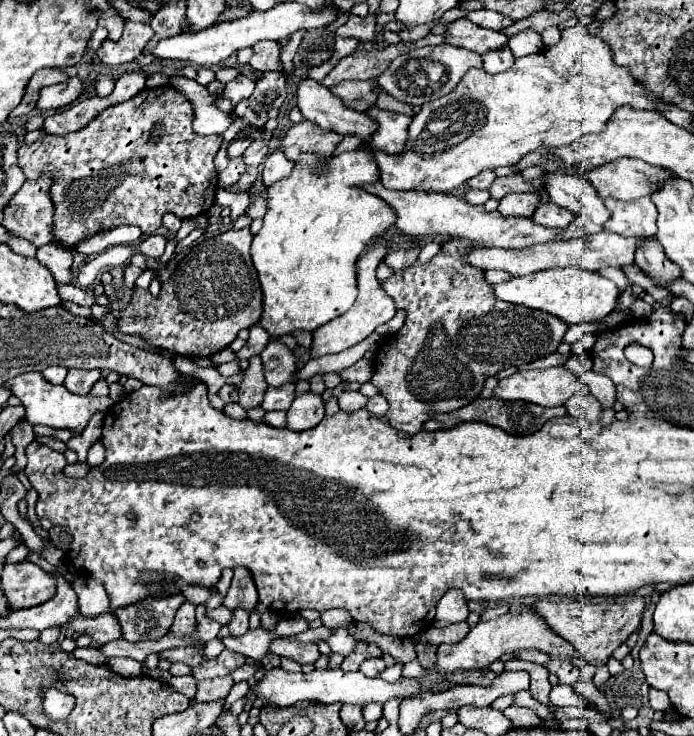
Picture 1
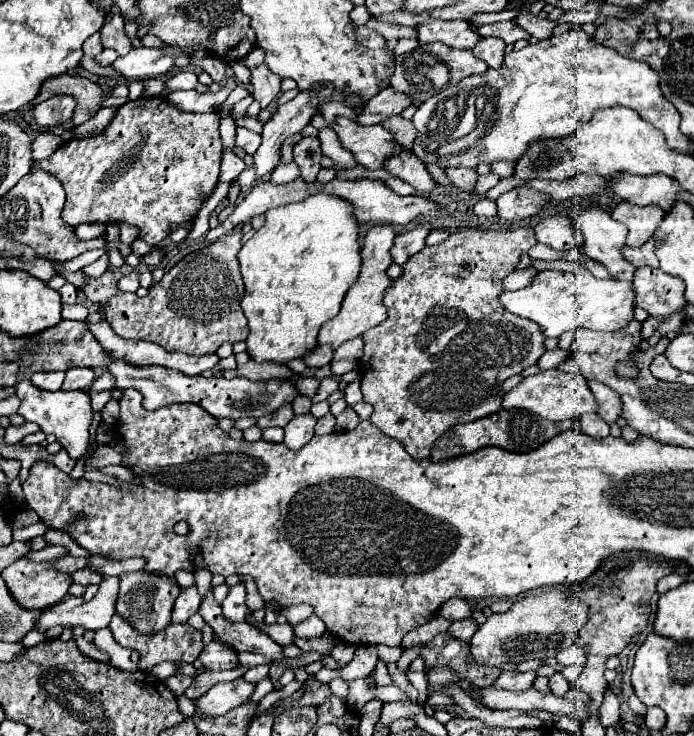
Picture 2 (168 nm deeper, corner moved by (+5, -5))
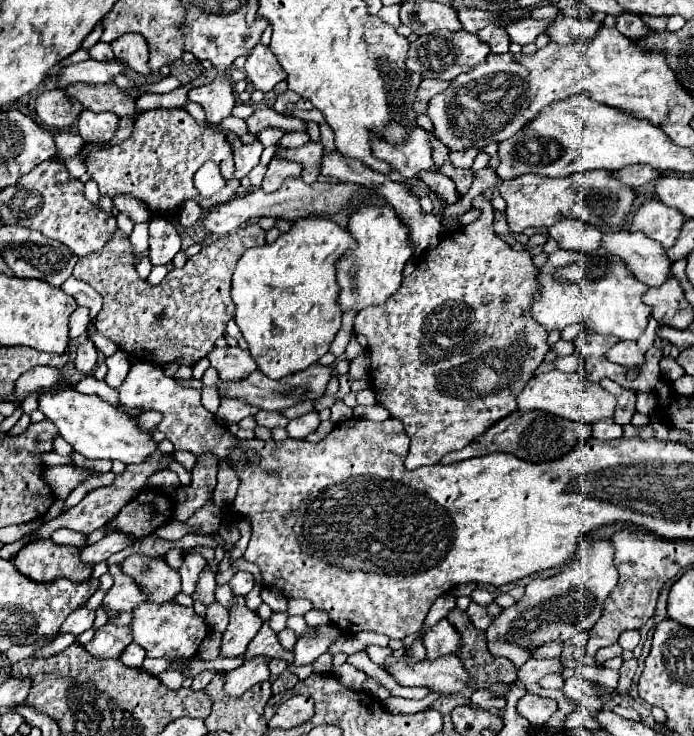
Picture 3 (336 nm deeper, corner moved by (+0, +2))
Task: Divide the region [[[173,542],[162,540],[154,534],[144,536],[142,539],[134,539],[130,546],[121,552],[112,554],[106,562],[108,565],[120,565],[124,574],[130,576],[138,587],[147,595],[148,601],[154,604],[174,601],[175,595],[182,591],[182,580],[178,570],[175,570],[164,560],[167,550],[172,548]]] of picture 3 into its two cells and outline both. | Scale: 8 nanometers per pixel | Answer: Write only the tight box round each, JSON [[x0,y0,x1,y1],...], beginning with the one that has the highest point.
[[106,534,173,565],[120,555,182,604]]

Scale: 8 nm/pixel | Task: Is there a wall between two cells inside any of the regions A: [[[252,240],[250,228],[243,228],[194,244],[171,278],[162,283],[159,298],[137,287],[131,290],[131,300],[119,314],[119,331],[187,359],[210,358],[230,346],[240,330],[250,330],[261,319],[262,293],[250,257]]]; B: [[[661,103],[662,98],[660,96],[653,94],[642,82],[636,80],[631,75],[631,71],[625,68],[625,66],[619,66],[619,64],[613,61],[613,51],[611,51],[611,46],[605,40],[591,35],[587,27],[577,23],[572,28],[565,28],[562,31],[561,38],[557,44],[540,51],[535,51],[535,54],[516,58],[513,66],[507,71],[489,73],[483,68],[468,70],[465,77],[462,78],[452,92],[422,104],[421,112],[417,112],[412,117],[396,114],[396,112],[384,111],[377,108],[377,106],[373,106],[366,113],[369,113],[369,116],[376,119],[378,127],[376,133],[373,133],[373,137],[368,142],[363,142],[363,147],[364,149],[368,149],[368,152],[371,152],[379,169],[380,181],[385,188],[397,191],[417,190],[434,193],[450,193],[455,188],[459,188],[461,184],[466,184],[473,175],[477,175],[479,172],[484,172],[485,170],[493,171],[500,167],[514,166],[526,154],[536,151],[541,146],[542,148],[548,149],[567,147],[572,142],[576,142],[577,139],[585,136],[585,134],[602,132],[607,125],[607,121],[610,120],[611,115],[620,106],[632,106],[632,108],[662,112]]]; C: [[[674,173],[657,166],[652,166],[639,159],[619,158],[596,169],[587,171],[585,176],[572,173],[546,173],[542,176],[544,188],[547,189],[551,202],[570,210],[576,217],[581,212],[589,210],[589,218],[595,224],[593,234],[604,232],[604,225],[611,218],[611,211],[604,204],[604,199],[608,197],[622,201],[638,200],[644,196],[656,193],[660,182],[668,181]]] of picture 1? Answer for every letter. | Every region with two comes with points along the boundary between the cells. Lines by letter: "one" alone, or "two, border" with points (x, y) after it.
A: one
B: two, border (412, 117), (407, 127), (407, 138), (403, 150), (397, 156), (373, 147), (366, 142)
C: two, border (585, 176), (594, 188), (604, 198)

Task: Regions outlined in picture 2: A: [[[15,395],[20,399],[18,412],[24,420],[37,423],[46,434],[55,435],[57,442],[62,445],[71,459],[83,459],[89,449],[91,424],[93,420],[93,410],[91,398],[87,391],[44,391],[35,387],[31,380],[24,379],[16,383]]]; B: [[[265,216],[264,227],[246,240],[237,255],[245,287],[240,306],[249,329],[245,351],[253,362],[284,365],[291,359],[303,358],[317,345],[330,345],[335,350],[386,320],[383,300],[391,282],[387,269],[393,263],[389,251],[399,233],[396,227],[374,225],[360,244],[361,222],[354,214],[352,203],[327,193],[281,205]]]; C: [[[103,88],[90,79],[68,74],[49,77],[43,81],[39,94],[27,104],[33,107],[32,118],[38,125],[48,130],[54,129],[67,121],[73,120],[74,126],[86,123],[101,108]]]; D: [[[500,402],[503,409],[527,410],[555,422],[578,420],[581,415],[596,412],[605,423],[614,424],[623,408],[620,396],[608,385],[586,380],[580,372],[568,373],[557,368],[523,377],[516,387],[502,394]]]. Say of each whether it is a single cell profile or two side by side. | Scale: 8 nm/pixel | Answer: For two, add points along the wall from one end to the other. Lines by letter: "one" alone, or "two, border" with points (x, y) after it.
A: one
B: two, border (361, 244), (359, 272), (344, 294), (337, 313), (319, 329), (316, 336), (319, 344)
C: two, border (33, 107), (50, 96), (70, 94), (76, 102), (72, 115), (73, 119)
D: two, border (587, 380), (587, 386), (597, 403), (596, 411)

